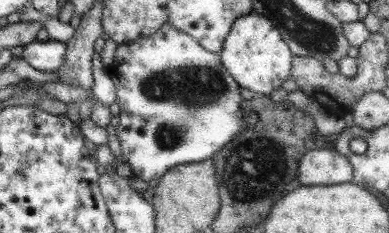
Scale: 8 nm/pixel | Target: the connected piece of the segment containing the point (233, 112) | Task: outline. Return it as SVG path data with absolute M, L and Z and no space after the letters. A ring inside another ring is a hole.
M168 23L146 38L118 45L106 72L114 80L115 102L119 108L111 131L117 136L123 160L131 168L132 176L140 180L158 180L175 166L210 160L244 129L240 86L222 66L221 56L207 51L197 39Z

